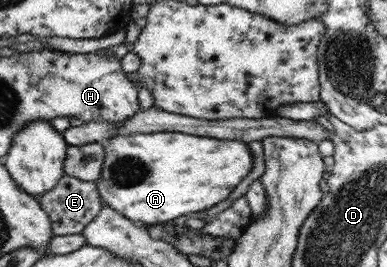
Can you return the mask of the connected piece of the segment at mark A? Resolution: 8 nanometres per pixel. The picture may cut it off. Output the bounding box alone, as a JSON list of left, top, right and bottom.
[95,132,253,224]

